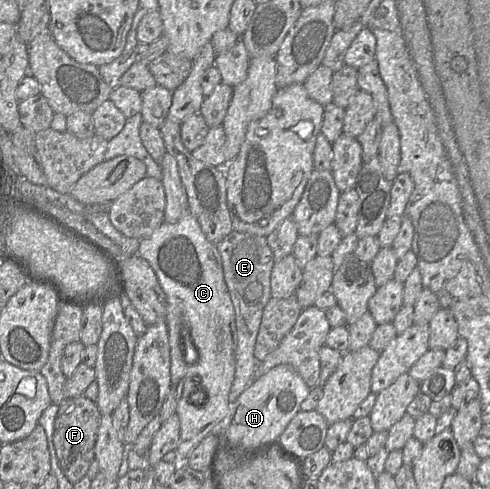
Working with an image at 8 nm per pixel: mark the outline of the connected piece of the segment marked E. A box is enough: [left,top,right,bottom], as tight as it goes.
[216,230,275,404]

